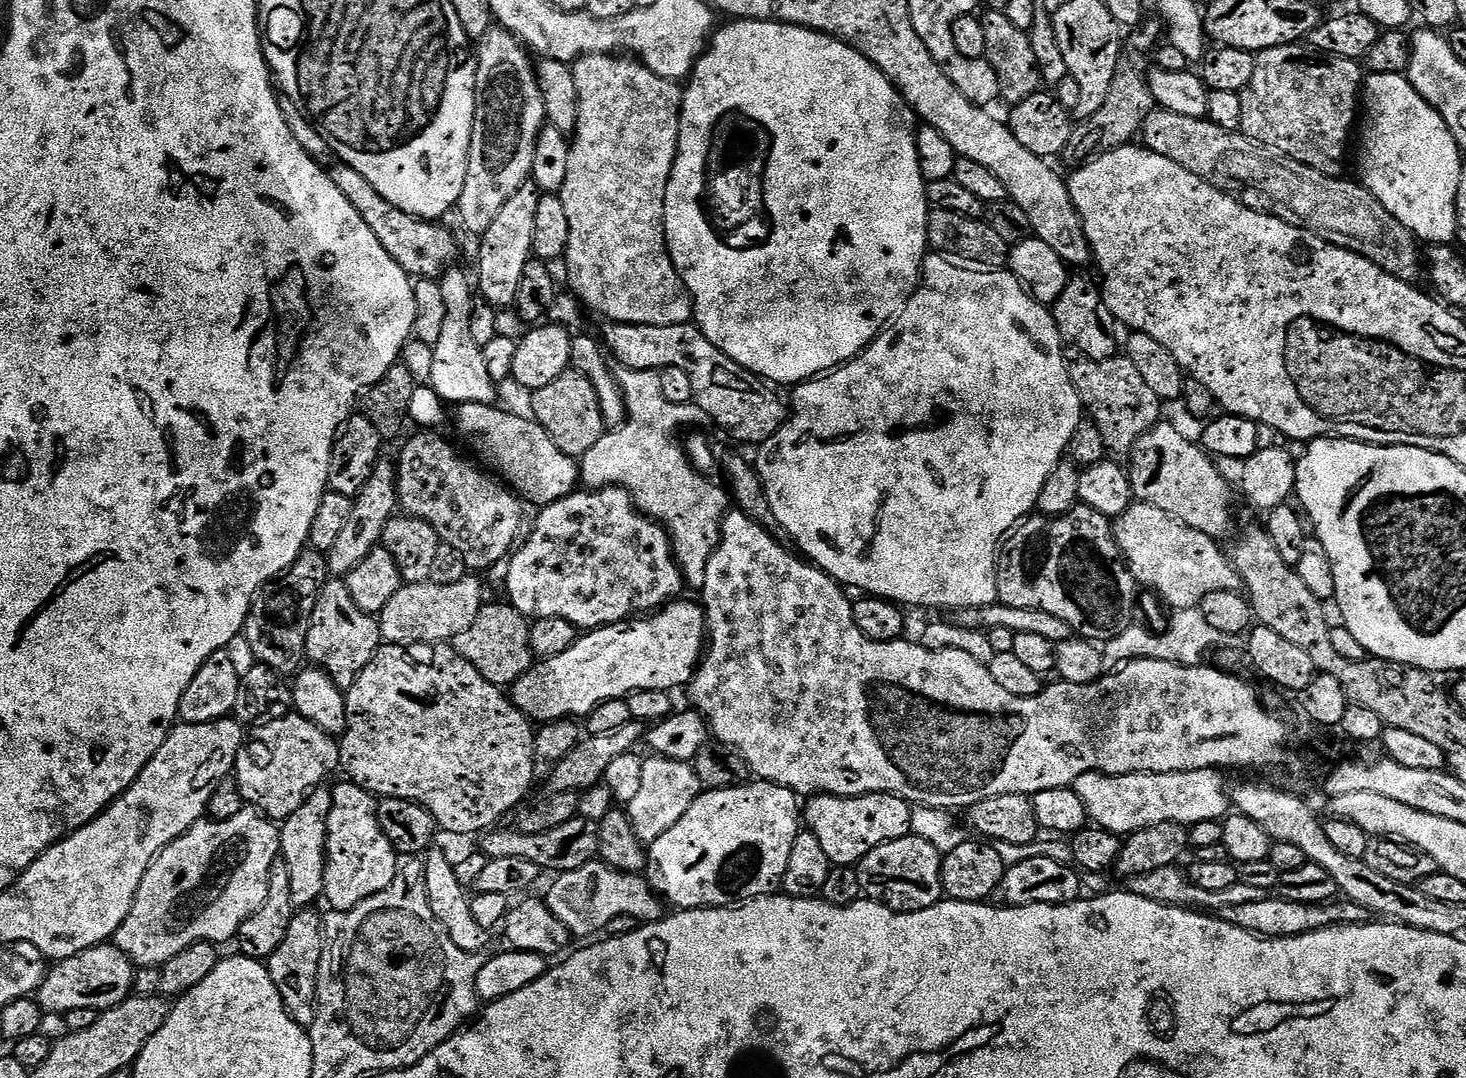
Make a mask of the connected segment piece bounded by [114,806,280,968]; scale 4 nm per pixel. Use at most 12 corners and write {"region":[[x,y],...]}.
{"region":[[251,806],[162,849],[114,937],[140,968],[224,946],[266,902]]}

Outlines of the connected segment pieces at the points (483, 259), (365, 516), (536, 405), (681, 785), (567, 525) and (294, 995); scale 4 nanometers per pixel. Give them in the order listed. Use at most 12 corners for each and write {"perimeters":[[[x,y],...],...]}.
{"perimeters":[[[522,185],[480,244],[479,295],[515,305],[541,195]],[[377,464],[326,554],[346,578],[397,515],[396,464]],[[563,372],[531,393],[531,419],[583,458],[606,431],[598,394]],[[649,755],[634,802],[634,834],[653,844],[694,806],[693,765]],[[626,489],[543,505],[508,568],[529,621],[605,628],[685,591]],[[297,911],[266,961],[294,1022],[311,1029],[324,916]]]}

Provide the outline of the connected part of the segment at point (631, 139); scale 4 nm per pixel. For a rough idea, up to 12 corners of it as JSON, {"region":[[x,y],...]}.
{"region":[[624,54],[572,65],[558,195],[572,292],[678,326],[668,252],[681,85]]}

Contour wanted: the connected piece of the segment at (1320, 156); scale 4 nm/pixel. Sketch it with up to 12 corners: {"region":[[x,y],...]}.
{"region":[[1303,43],[1255,57],[1240,132],[1343,177],[1365,69]]}

